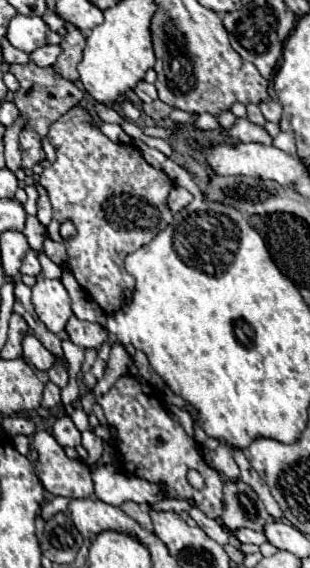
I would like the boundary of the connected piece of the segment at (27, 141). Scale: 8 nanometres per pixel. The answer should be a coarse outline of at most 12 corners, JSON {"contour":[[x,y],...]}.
{"contour":[[22,131],[22,167],[32,169],[46,159],[40,135]]}

